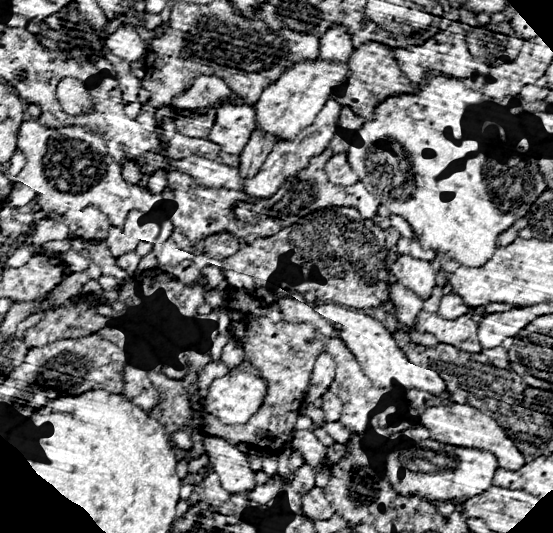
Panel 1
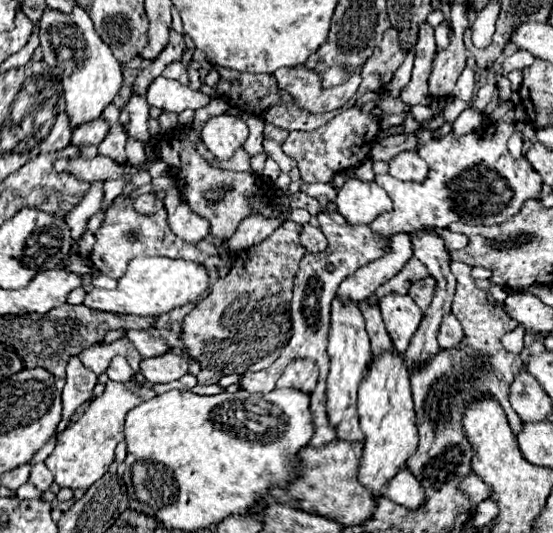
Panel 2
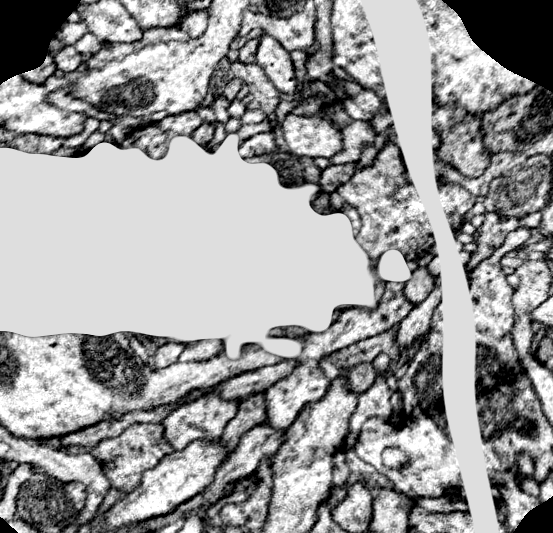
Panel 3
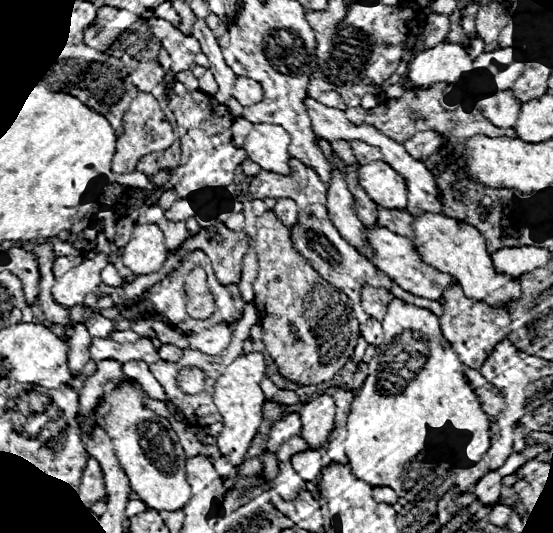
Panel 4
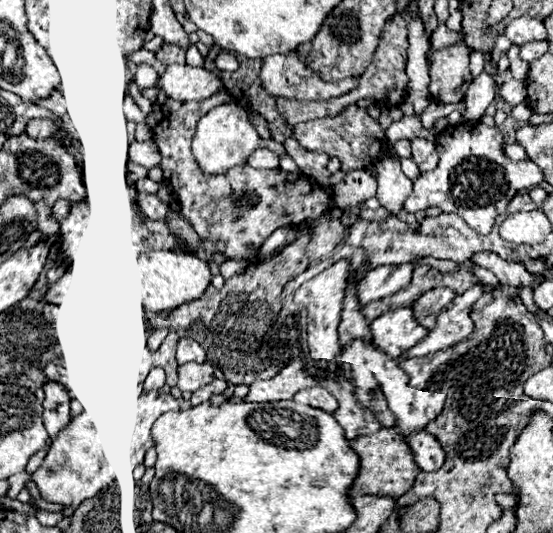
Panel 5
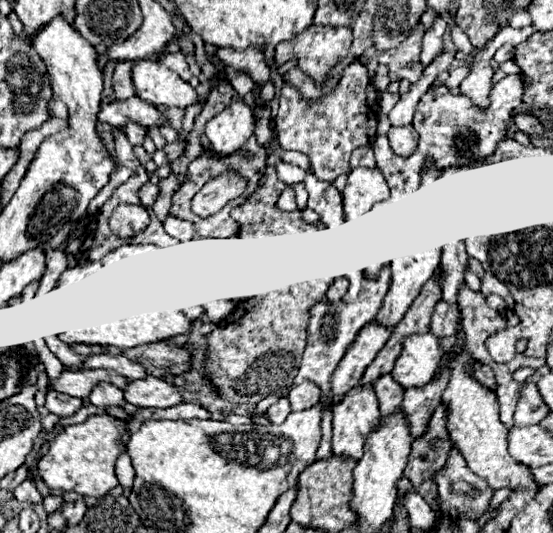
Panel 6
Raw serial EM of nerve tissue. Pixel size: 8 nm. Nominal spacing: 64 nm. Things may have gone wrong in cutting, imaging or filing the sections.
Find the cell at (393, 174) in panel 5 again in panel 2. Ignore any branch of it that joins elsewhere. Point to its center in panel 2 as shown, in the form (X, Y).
(360, 201)

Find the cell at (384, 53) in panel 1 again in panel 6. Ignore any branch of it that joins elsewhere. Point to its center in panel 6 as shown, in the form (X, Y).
(325, 485)

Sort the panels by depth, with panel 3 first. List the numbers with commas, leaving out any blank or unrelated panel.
3, 6, 4, 2, 1, 5

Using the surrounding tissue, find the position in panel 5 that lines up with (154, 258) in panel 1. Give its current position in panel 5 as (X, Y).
(394, 165)

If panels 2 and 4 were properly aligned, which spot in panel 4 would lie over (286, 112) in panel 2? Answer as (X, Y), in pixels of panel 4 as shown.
(156, 176)

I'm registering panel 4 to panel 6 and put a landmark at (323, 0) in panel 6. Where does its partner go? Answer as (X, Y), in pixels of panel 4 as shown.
(96, 108)

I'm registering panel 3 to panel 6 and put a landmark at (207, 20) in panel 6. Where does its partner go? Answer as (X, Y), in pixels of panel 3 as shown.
(345, 45)

